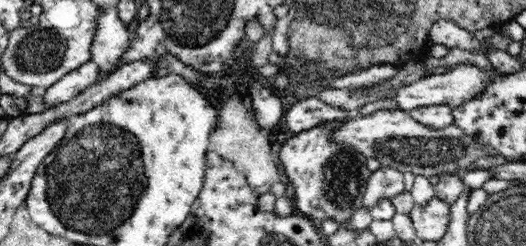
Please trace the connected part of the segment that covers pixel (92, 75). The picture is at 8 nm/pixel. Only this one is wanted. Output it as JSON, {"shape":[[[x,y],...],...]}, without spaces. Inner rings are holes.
{"shape":[[[92,60],[81,67],[77,67],[68,75],[65,75],[59,82],[47,88],[45,93],[46,110],[59,107],[66,101],[74,99],[91,85],[98,81],[99,67]]]}

